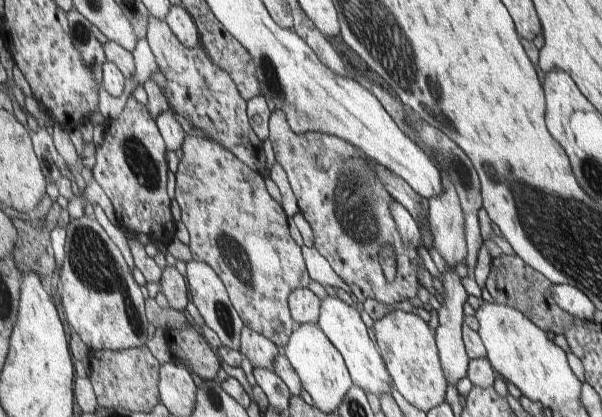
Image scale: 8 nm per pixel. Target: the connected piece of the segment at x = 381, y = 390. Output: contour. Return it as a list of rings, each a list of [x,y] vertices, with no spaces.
[[[327,295],[321,299],[321,318],[318,324],[344,356],[354,383],[377,398],[392,395],[395,391],[394,381],[385,365],[384,357],[381,356],[380,351],[377,351],[378,345],[369,335],[369,329],[367,329],[369,325],[364,321],[359,307],[351,307],[338,297]]]

